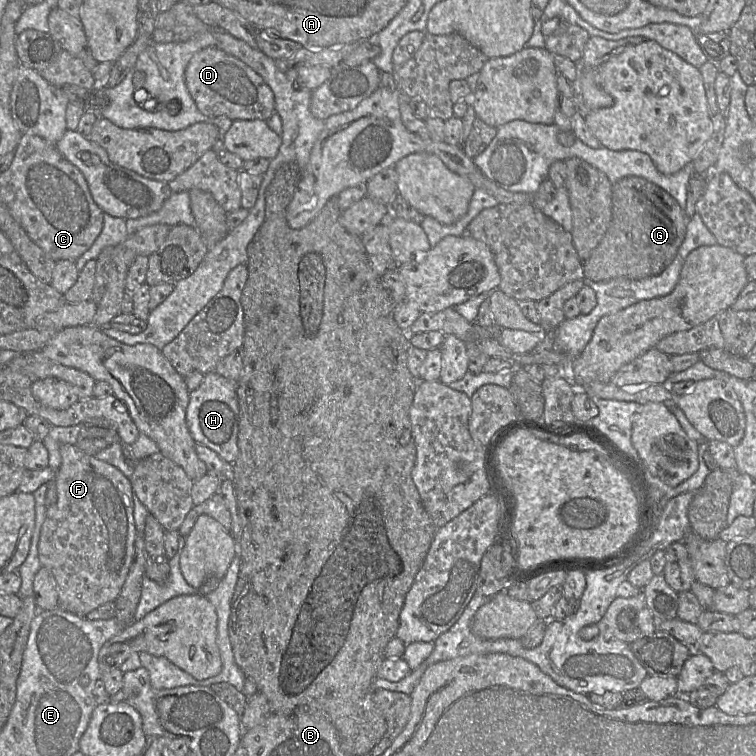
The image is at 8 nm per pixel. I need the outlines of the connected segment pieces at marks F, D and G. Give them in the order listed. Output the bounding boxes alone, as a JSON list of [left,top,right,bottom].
[[38,444,137,617],[185,47,275,121],[583,177,687,282]]

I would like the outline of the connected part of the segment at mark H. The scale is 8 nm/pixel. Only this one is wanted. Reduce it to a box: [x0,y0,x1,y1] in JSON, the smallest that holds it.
[186,371,239,464]

